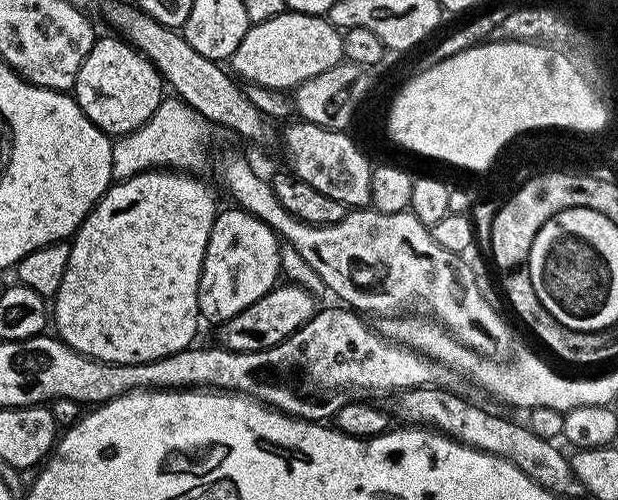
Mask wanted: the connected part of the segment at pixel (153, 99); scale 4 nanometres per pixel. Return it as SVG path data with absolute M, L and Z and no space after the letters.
M117 36L98 37L83 60L71 94L81 111L104 134L120 136L137 130L159 108L163 79L139 51Z

